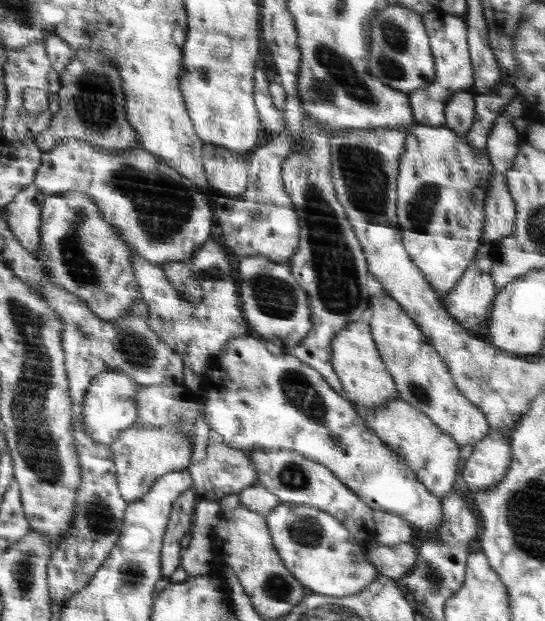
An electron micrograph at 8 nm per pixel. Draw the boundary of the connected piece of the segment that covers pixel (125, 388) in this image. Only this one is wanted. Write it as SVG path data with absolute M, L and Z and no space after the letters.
M109 370L97 375L92 380L92 385L88 389L83 408L83 419L88 425L89 438L101 445L111 445L121 432L129 430L137 424L139 417L138 394L141 385L132 377L125 376L119 370Z

